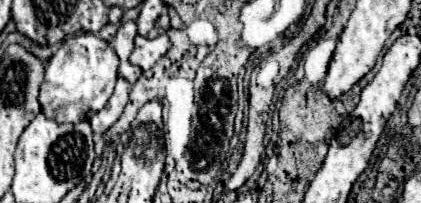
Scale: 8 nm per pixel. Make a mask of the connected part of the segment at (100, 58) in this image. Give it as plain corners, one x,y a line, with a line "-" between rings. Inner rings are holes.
80,33
66,37
60,49
46,63
46,77
40,87
40,105
46,117
58,123
78,123
90,119
98,109
102,109
114,91
118,77
118,55
112,47
92,35

